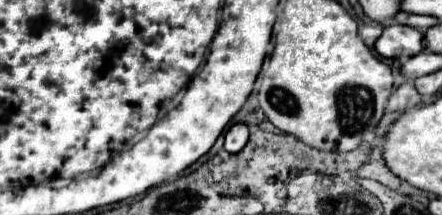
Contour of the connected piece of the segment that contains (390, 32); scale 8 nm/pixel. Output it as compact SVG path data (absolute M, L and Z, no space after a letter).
M391 24L383 28L383 34L375 42L375 50L383 58L415 56L423 50L423 34L411 26Z

